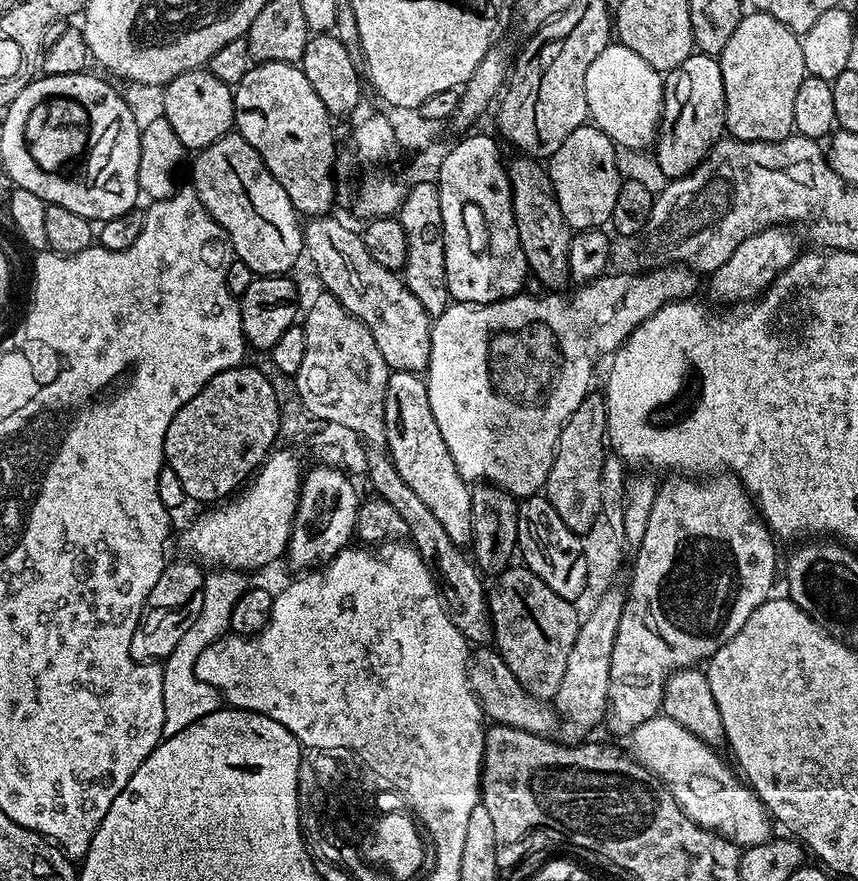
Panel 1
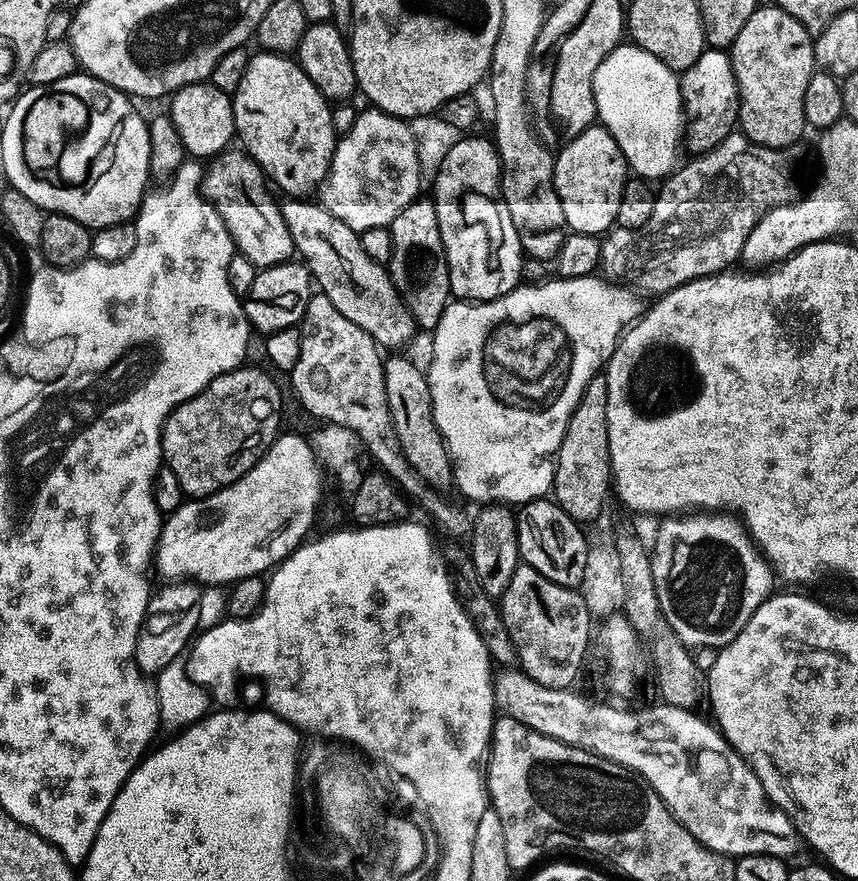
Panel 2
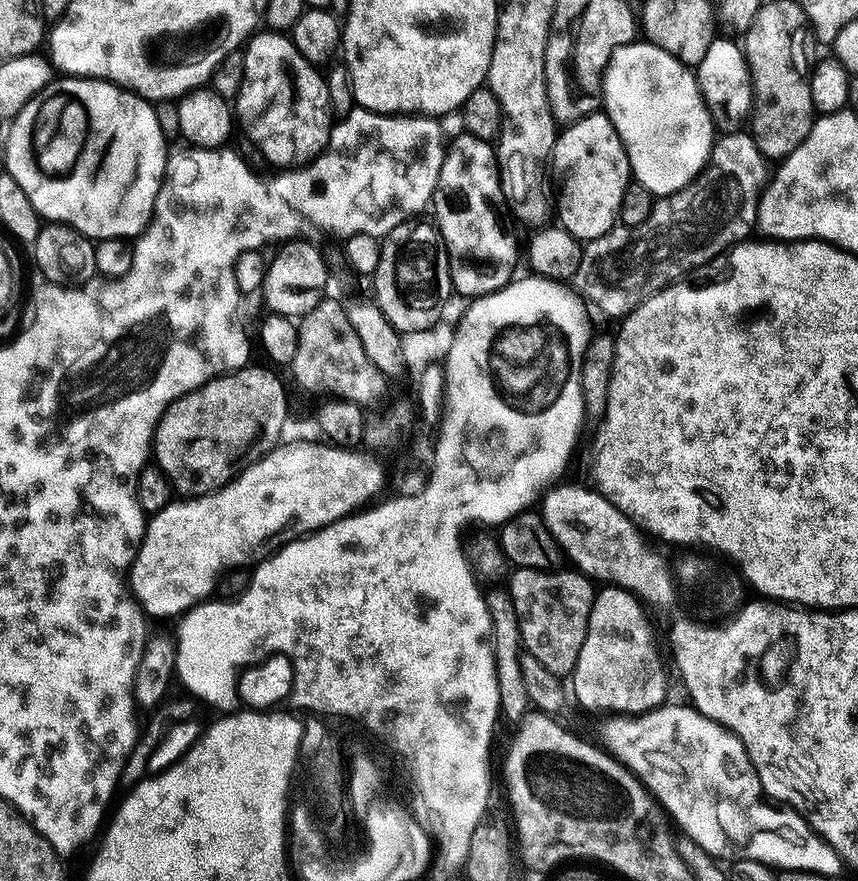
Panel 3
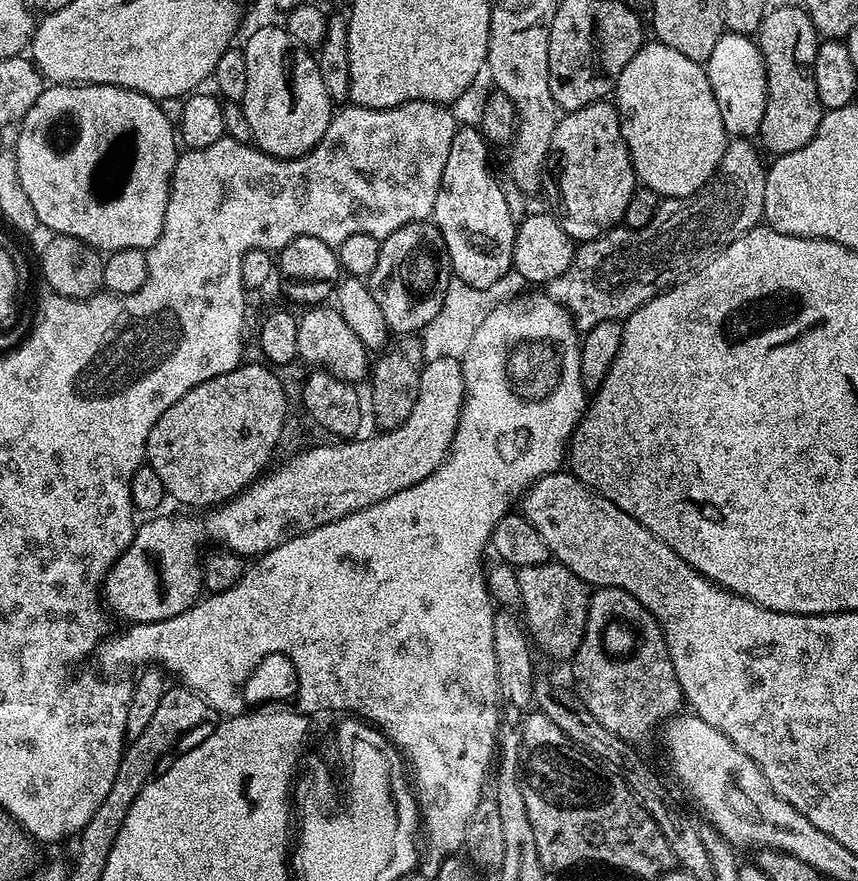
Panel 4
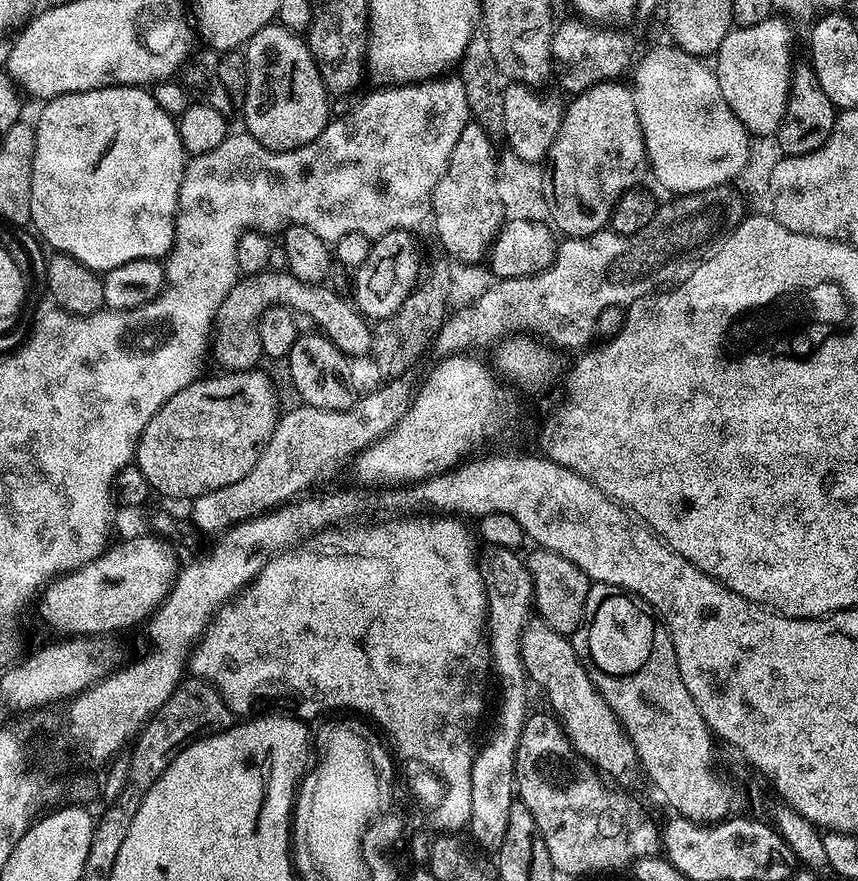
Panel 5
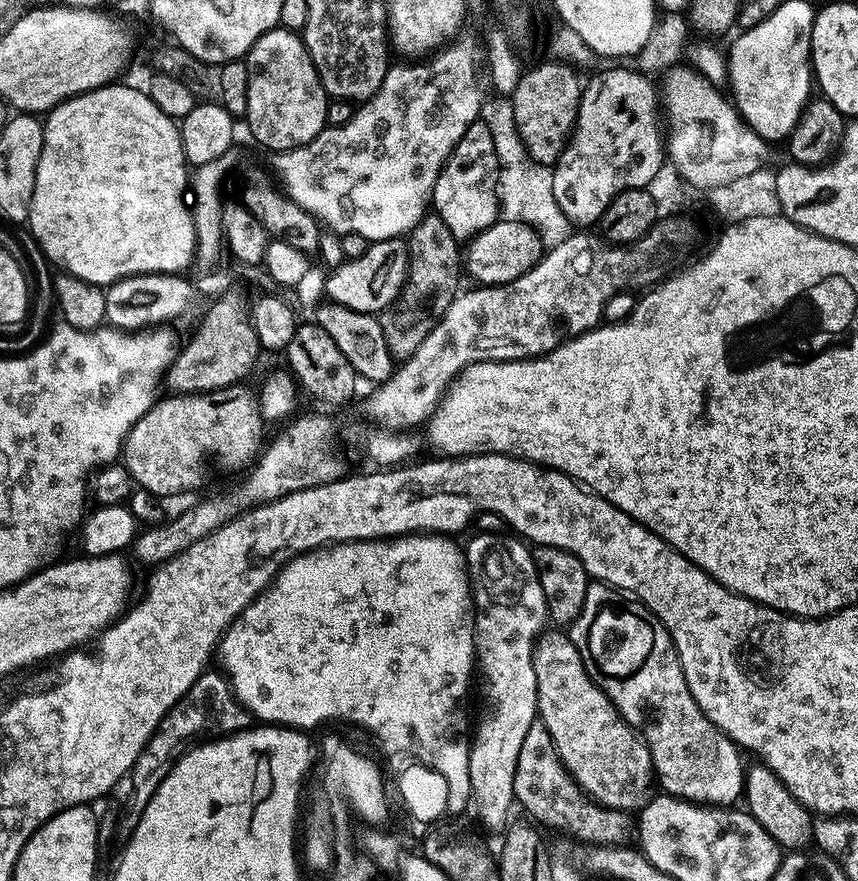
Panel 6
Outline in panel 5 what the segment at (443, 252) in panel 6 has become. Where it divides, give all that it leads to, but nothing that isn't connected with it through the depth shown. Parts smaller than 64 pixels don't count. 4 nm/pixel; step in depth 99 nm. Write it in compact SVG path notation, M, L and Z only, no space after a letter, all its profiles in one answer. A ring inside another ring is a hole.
M440 270L437 276L426 280L408 296L406 302L392 316L387 316L385 320L375 321L372 328L370 356L371 359L376 359L376 368L384 376L404 378L400 376L406 375L423 358L424 351L435 345L440 327L444 325L445 319L449 315L450 289L447 271Z

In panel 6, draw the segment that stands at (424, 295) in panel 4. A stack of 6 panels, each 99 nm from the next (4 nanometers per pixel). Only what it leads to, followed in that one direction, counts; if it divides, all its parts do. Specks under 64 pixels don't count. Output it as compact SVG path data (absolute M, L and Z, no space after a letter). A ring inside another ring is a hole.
M403 239L377 240L369 243L368 249L358 258L344 260L341 268L336 268L328 276L324 288L328 291L327 299L333 304L341 304L350 310L379 314L389 307L404 288L408 279L408 246Z

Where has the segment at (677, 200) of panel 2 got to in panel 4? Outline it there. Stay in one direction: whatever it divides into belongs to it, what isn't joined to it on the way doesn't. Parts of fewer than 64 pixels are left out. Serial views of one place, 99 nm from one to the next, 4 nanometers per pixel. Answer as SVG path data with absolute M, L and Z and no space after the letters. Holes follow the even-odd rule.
M748 138L729 139L728 149L722 154L722 162L716 167L716 173L694 194L661 199L654 218L650 218L646 226L635 230L617 226L608 229L599 240L583 241L582 246L576 249L574 262L570 262L570 270L547 284L547 295L572 315L572 323L577 329L587 330L590 326L598 326L598 322L603 320L623 321L637 312L647 300L654 299L681 280L687 280L719 252L724 252L730 242L742 238L742 234L763 221L766 164L760 161L755 147L757 145Z

